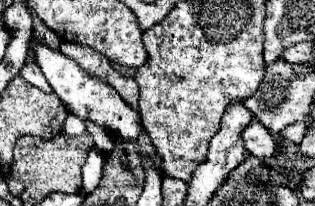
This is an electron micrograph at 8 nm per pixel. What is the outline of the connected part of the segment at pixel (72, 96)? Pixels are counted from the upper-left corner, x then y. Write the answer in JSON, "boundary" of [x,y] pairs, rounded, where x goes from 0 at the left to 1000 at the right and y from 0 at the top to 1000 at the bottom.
{"boundary":[[[102,184],[95,194],[95,233],[108,252],[108,282],[114,282],[114,311],[127,320],[127,340],[140,350],[152,408],[165,417],[165,437],[184,456],[184,476],[197,485],[197,505],[241,563],[254,573],[279,573],[292,583],[298,602],[311,602],[317,621],[343,631],[343,650],[368,641],[375,660],[413,680],[413,689],[432,689],[444,641],[451,641],[451,612],[444,612],[444,563],[438,544],[394,505],[394,485],[381,476],[381,456],[368,437],[356,437],[343,408],[330,408],[324,388],[311,379],[292,379],[279,350],[267,350],[229,282],[203,272],[197,252],[184,243],[165,243],[152,233],[127,184]]]}

